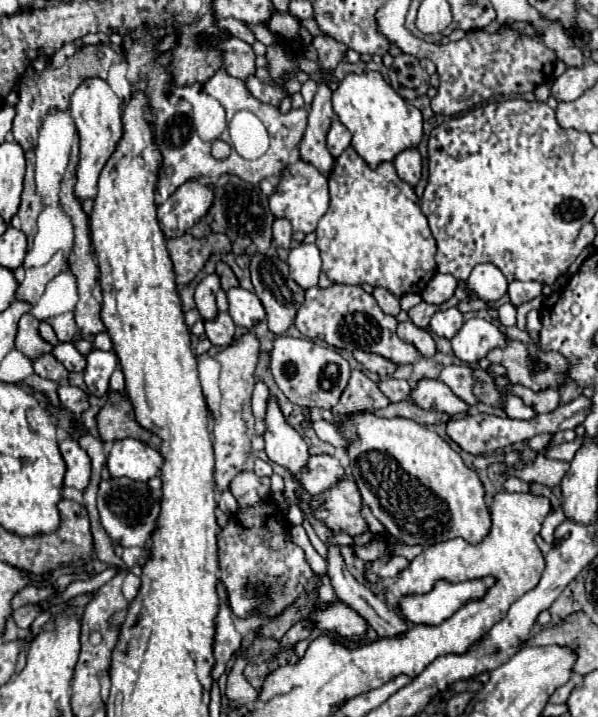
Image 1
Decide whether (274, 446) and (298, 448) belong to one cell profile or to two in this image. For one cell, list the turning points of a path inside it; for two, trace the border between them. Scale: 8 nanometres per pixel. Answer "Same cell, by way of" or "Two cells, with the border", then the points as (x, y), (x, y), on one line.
Same cell, by way of (286, 448)

